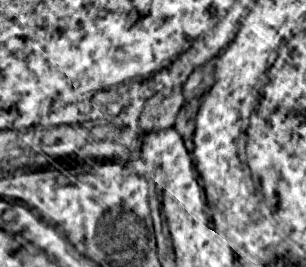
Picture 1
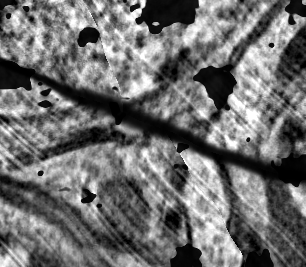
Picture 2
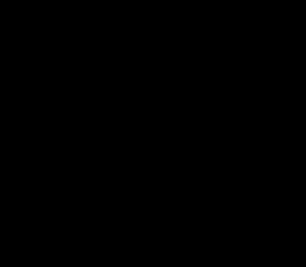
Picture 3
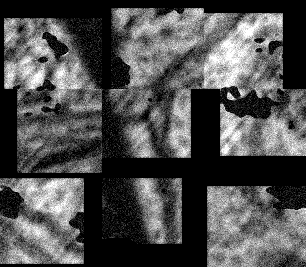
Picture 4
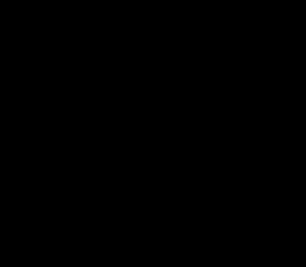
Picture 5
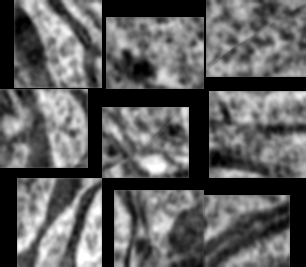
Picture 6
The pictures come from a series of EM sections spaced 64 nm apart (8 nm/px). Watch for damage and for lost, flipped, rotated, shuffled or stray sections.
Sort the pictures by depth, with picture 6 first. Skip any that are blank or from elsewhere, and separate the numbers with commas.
6, 2, 4, 1

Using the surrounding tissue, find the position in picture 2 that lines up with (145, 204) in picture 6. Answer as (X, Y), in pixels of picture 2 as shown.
(170, 174)

